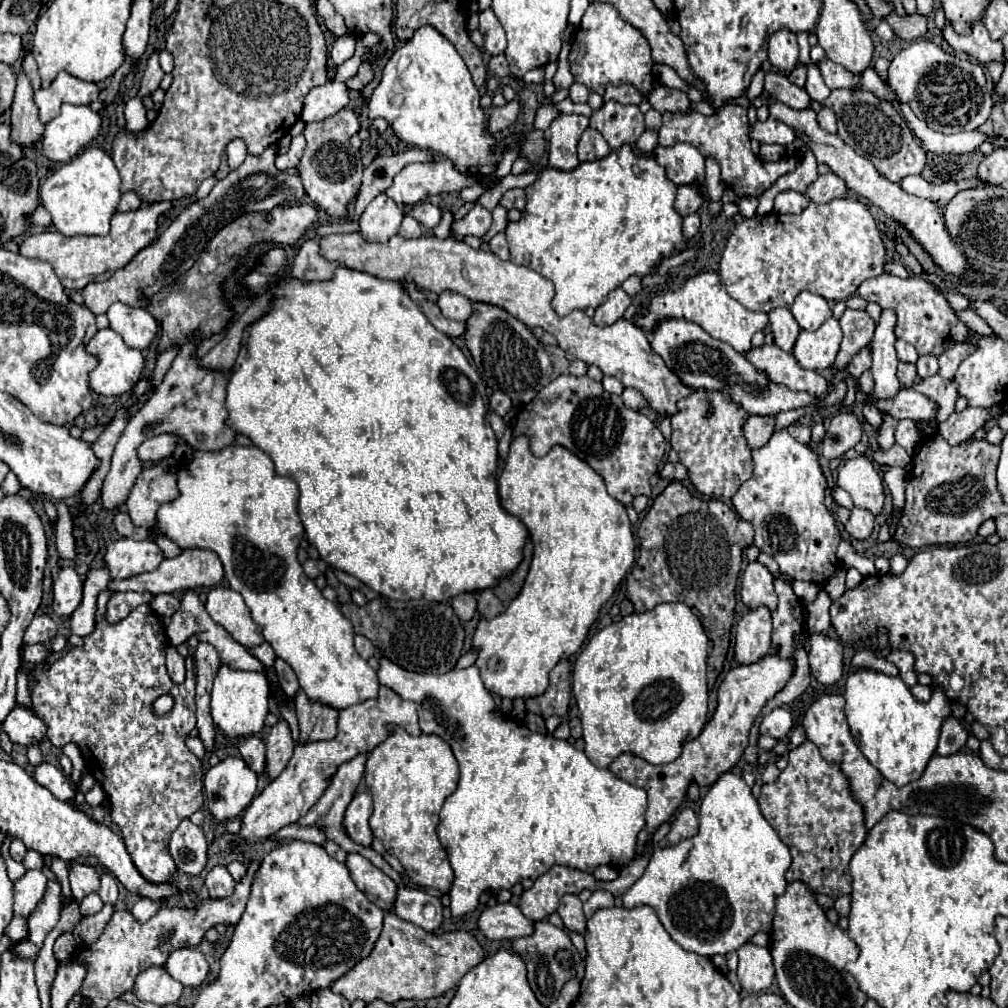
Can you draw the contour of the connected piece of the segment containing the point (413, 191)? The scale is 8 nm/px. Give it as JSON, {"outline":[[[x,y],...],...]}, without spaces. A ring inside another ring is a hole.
{"outline":[[[448,159],[432,163],[410,163],[396,177],[392,187],[384,193],[398,205],[416,205],[428,195],[460,191],[462,187],[474,185],[476,177],[458,173]]]}

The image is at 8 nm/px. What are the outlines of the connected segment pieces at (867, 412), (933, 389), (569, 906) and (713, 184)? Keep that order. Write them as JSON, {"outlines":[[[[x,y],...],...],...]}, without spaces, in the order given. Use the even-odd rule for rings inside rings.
{"outlines":[[[[864,405],[864,419],[876,429],[876,431],[880,431],[880,427],[882,427],[882,415],[880,415],[880,411],[874,411],[874,407],[872,405]]],[[[932,375],[932,377],[922,379],[920,383],[914,381],[912,389],[934,401],[934,405],[936,405],[934,421],[936,423],[946,421],[954,413],[954,403],[958,399],[958,391],[954,387],[954,381],[946,381],[940,375]]],[[[564,895],[558,907],[558,915],[562,917],[564,925],[570,931],[576,933],[584,933],[586,931],[586,919],[582,913],[582,901],[578,899],[578,895]]],[[[706,157],[706,189],[712,201],[720,201],[724,193],[724,185],[720,181],[720,165],[714,157]]]]}

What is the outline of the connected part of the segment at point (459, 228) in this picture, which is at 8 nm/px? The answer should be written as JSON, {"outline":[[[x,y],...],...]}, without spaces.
{"outline":[[[480,203],[474,205],[474,209],[460,221],[452,223],[452,237],[464,239],[466,235],[476,235],[482,237],[492,225],[492,213],[484,209]]]}

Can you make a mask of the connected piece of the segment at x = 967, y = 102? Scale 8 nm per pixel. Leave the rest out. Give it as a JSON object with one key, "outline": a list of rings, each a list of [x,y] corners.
{"outline":[[[918,39],[902,49],[890,63],[888,85],[902,103],[908,103],[914,115],[940,133],[960,133],[978,129],[990,115],[992,91],[986,85],[984,69],[964,57],[946,53],[928,39]]]}

